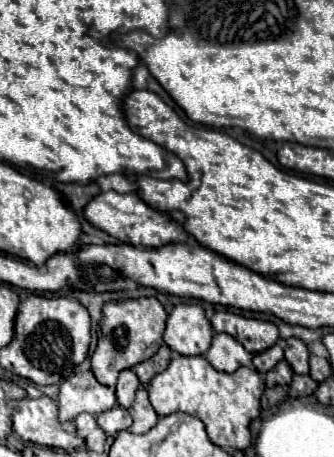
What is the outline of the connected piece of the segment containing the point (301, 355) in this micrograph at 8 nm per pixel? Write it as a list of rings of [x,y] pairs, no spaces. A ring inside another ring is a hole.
[[[288,338],[284,344],[284,358],[296,374],[308,374],[308,348],[300,338]]]

